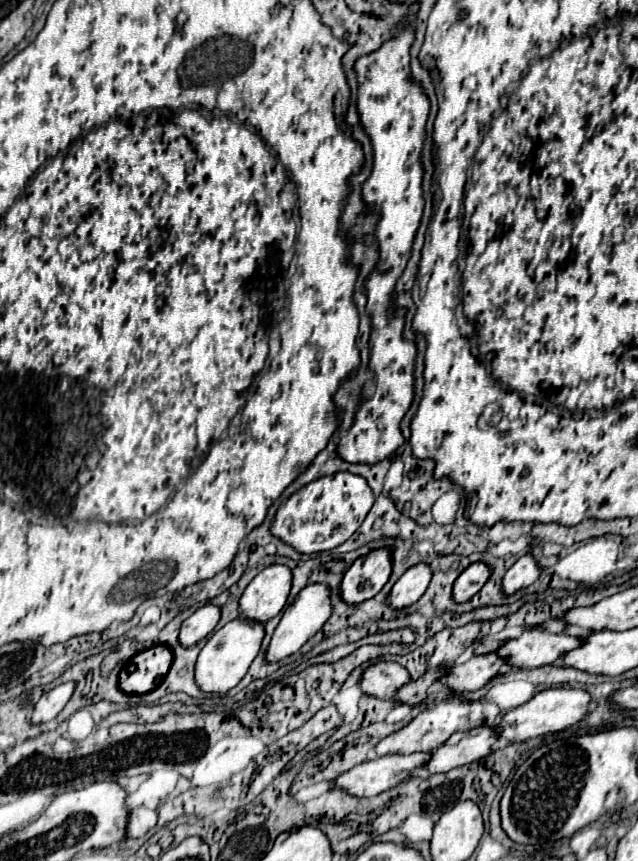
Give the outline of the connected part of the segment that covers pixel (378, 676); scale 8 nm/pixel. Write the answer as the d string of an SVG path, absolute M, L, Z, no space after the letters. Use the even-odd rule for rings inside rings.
M378 660L368 665L360 677L360 687L364 691L376 691L386 687L402 687L410 681L408 671L394 661Z

